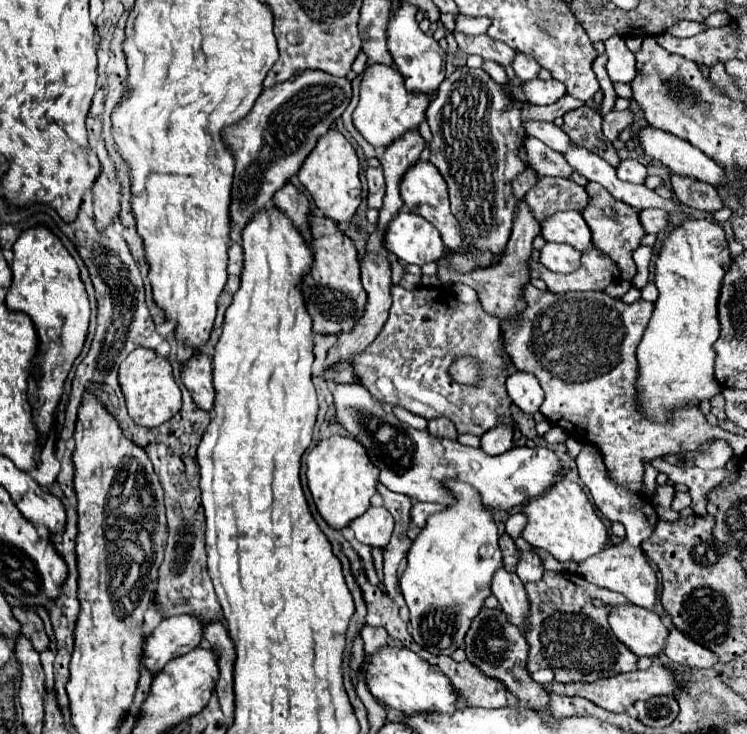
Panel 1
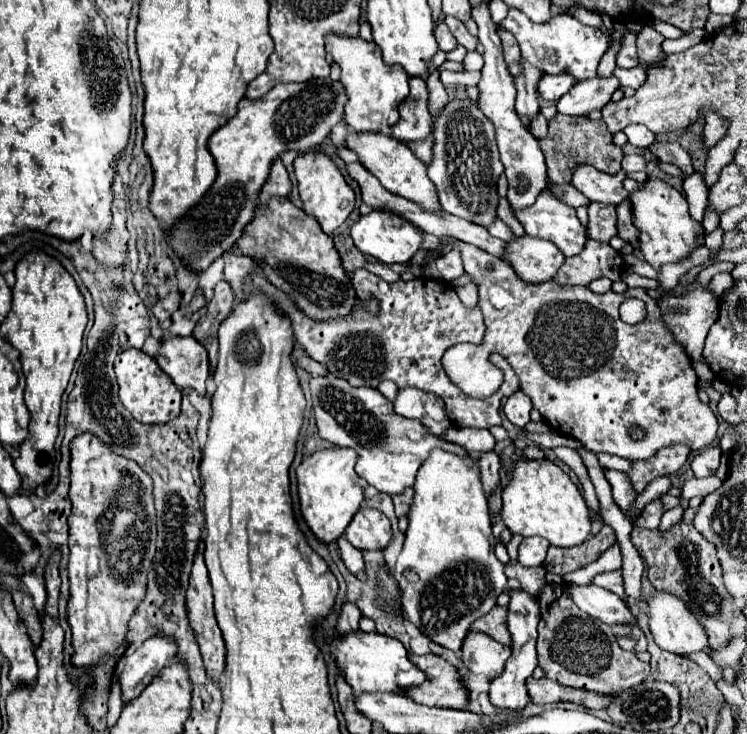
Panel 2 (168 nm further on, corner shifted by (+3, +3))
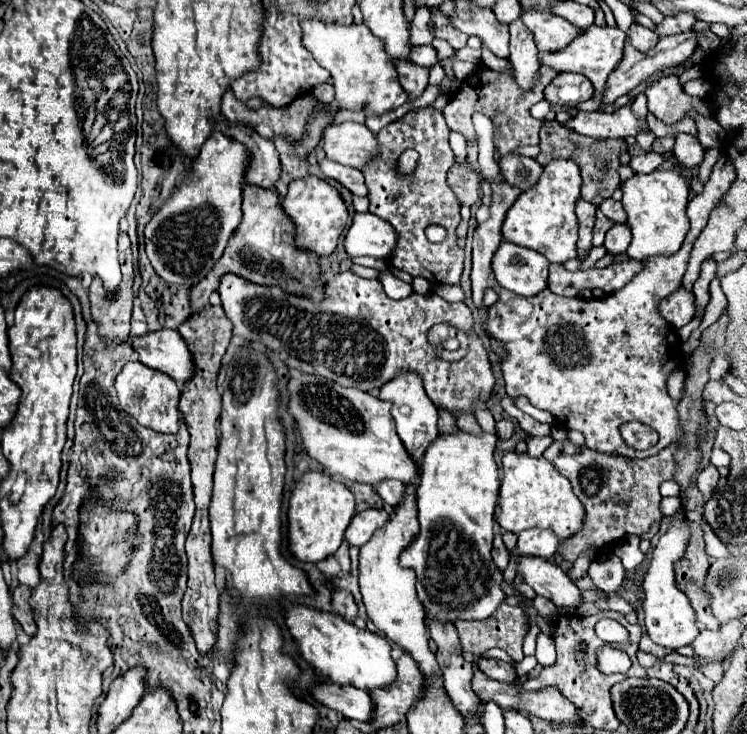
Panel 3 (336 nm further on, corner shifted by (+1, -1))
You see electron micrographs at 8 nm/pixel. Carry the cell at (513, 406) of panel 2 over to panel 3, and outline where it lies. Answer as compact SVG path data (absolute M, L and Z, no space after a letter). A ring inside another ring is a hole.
M502 420L500 424L496 424L496 434L498 440L508 440L514 434L514 422L512 420Z

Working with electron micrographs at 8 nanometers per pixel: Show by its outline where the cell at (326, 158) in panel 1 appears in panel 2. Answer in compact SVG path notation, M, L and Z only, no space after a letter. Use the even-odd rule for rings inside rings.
M312 148L300 154L294 160L294 172L298 180L300 198L304 202L304 212L314 216L326 234L332 234L340 224L344 224L344 220L354 210L354 190L348 186L340 168L322 148Z

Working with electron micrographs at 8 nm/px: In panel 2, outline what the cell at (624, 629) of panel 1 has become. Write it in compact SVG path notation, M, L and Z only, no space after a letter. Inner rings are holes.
M572 586L574 604L606 624L638 624L626 600L600 586Z

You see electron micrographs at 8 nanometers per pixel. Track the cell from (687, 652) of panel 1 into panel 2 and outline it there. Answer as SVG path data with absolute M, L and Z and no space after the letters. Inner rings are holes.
M654 592L650 598L650 630L654 642L672 654L686 656L708 648L706 632L700 622L686 610L680 598L666 592Z

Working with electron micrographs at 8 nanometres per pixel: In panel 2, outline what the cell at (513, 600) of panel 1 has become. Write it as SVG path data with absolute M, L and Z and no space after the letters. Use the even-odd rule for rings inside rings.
M508 590L510 592L510 604L508 604L508 632L512 638L512 656L506 660L504 672L490 680L490 702L498 708L506 710L522 710L528 702L528 690L526 690L526 678L532 676L536 668L536 626L538 626L538 602L534 596L530 596L524 590Z

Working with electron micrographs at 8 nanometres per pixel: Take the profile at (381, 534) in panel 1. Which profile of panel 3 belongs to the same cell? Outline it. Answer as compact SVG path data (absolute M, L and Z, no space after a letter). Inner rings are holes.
M368 508L364 512L354 514L350 526L346 528L346 540L348 540L348 544L360 548L386 522L388 522L388 512L384 508Z

